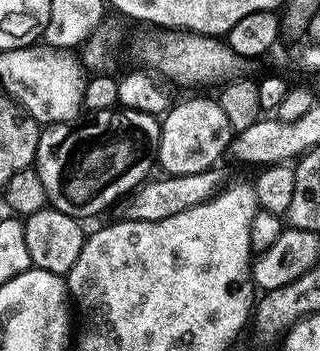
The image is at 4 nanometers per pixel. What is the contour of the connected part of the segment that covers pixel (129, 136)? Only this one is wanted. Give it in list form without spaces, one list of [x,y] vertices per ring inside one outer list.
[[[121,106],[91,112],[86,118],[87,120],[79,119],[71,124],[43,127],[42,137],[34,155],[34,164],[40,174],[40,182],[44,182],[47,201],[56,210],[75,218],[98,216],[105,208],[113,209],[119,201],[143,183],[153,173],[150,171],[155,171],[158,143],[162,133],[159,117]]]

